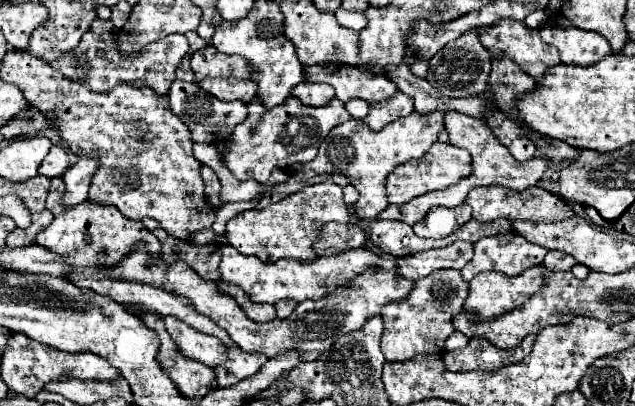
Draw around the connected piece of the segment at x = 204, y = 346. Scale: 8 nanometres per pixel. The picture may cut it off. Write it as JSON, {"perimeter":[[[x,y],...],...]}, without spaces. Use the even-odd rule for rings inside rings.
{"perimeter":[[[171,316],[165,318],[165,326],[167,326],[169,336],[175,340],[179,352],[185,358],[203,362],[211,368],[215,368],[227,360],[227,348],[219,338],[197,332],[191,326],[187,326],[185,322],[171,318]]]}

